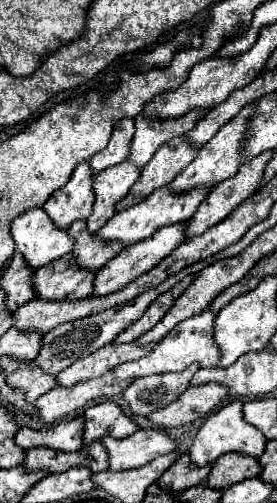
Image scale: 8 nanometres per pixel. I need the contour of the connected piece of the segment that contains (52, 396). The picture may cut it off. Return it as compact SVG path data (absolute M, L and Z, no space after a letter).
M105 373L97 379L89 379L83 383L77 383L69 389L65 387L53 387L45 395L41 395L35 403L41 423L55 423L67 415L73 415L87 407L89 401L95 401L97 397L113 397L119 395L129 383L119 381L113 377L113 373Z

